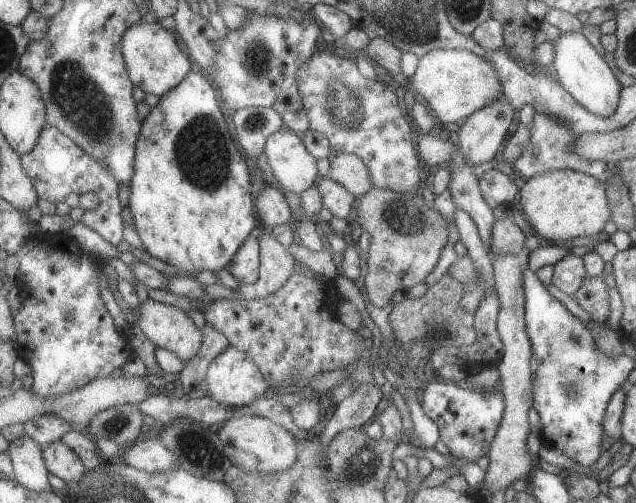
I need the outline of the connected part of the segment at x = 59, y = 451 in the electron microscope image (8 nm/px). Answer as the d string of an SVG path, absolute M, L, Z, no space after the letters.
M59 440L51 445L44 446L43 453L48 470L65 483L80 481L89 474L89 470L78 453L68 447L64 441Z

